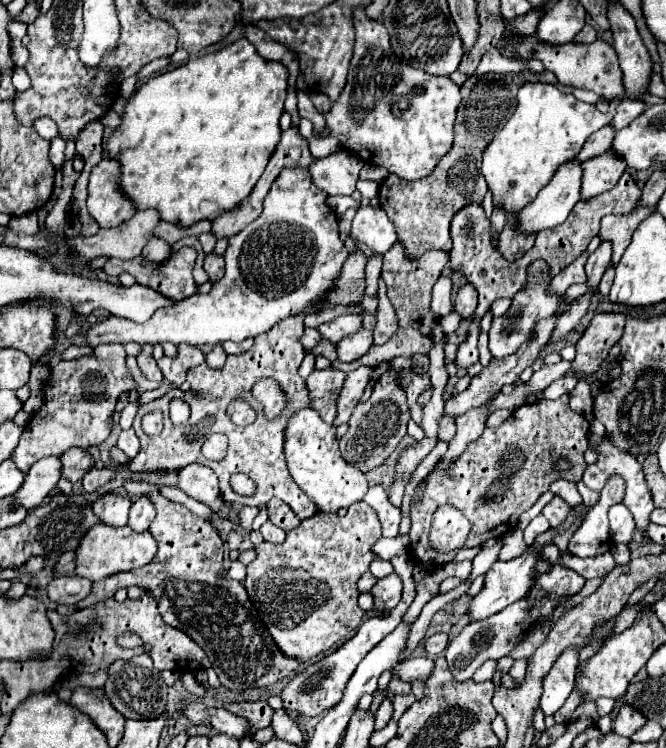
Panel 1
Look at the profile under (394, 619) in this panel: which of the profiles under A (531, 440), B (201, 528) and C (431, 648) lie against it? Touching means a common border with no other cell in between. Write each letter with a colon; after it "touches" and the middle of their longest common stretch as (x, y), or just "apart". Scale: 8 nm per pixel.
A: touches (412, 557)
B: touches (291, 674)
C: apart

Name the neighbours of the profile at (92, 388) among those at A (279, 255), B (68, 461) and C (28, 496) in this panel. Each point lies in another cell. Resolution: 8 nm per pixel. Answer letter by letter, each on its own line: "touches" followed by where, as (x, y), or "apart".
A: touches (108, 343)
B: touches (73, 447)
C: touches (40, 459)

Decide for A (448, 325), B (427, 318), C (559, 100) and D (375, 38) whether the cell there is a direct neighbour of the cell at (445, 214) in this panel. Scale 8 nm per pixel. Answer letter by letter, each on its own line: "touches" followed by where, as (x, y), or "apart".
A: apart
B: touches (420, 255)
C: touches (495, 134)
D: touches (444, 155)

